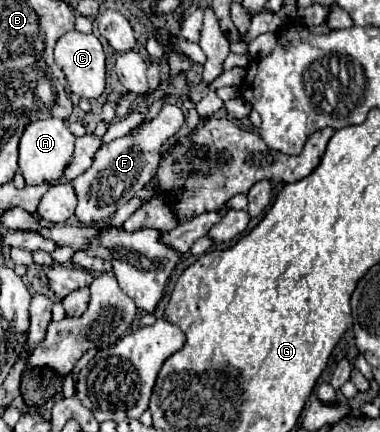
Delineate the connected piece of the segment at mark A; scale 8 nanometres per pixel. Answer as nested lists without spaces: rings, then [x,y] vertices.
[[[51,117],[51,119],[29,123],[19,141],[19,169],[25,177],[25,183],[39,185],[43,181],[59,179],[63,173],[63,167],[69,163],[73,155],[73,143],[75,143],[75,137],[67,131],[67,123],[61,119]]]

